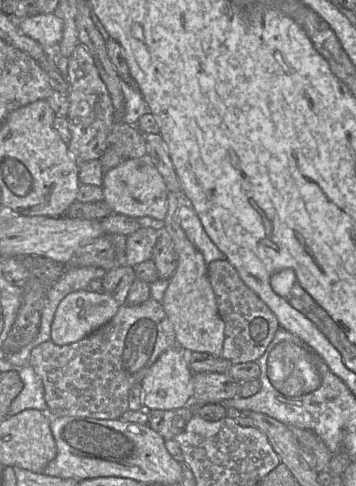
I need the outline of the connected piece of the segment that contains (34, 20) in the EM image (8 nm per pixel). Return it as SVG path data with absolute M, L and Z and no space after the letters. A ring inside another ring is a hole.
M53 13L37 14L16 22L23 34L45 50L57 48L62 39L63 22Z

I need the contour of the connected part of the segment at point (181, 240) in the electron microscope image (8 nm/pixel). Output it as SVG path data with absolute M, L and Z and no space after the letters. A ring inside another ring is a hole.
M174 192L168 193L168 213L162 232L168 233L173 240L178 254L178 266L170 278L163 299L163 307L173 324L179 347L192 352L205 352L221 357L225 339L225 324L219 314L204 256L180 227L178 210L183 202L183 195Z

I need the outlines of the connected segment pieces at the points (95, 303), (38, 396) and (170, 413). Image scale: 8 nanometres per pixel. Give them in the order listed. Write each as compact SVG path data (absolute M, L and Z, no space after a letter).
M88 290L72 292L57 307L51 340L57 345L78 342L107 324L119 308L114 295Z
M29 365L22 366L17 372L23 382L23 389L9 407L8 416L14 416L26 409L48 412L44 397L44 385L41 377Z
M187 407L174 410L151 410L148 411L148 425L164 440L173 440L184 431L194 413L194 410Z

